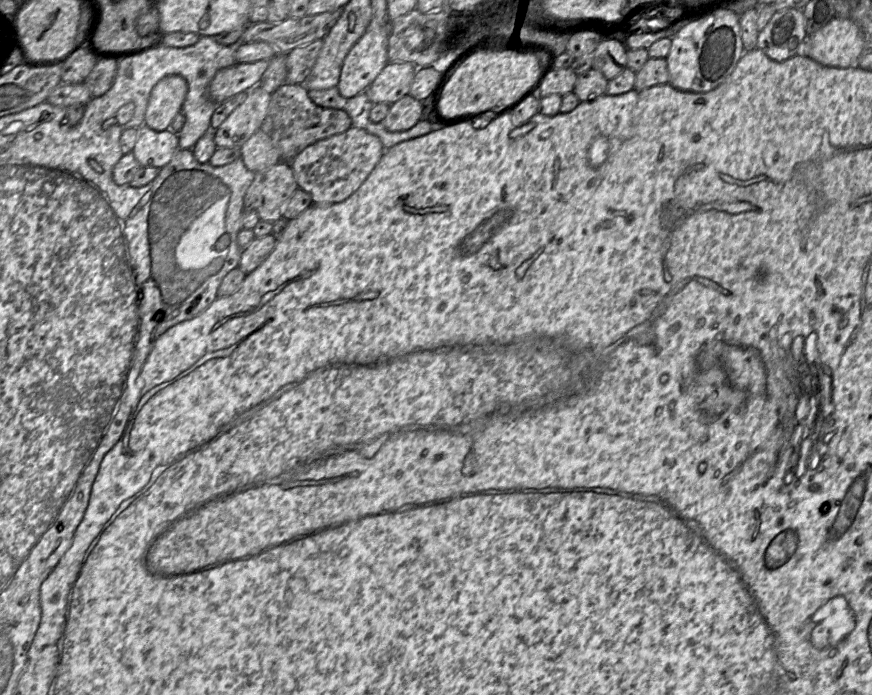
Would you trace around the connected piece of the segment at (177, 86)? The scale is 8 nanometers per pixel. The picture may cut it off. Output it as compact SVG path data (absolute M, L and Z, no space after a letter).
M179 75L161 79L150 94L144 124L155 131L170 129L172 120L181 111L187 92L187 82Z

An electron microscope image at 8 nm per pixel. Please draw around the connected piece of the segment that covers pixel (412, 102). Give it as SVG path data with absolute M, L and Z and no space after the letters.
M408 94L390 105L387 116L380 123L391 132L408 130L421 120L421 112L421 101Z

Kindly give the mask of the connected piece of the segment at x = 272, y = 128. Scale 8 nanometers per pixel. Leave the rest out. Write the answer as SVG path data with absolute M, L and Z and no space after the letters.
M284 84L271 95L267 115L261 129L270 137L282 162L290 162L307 146L343 133L352 127L352 120L344 110L316 105L310 99L308 91L301 84Z

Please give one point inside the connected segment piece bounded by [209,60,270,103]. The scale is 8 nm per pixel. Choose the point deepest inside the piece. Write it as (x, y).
(240, 77)

